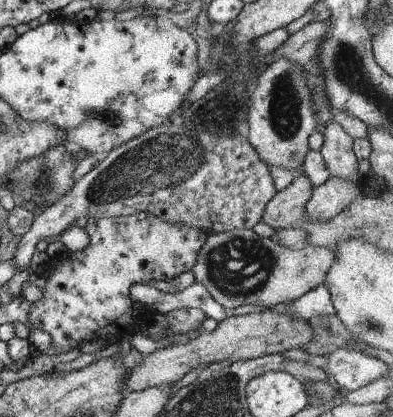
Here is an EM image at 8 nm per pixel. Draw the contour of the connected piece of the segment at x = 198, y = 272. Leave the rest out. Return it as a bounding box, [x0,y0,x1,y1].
[190,229,334,314]

